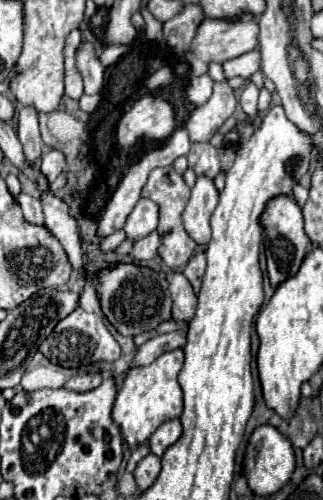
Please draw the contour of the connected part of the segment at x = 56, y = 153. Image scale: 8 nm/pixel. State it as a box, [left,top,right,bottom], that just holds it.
[41,150,67,182]

